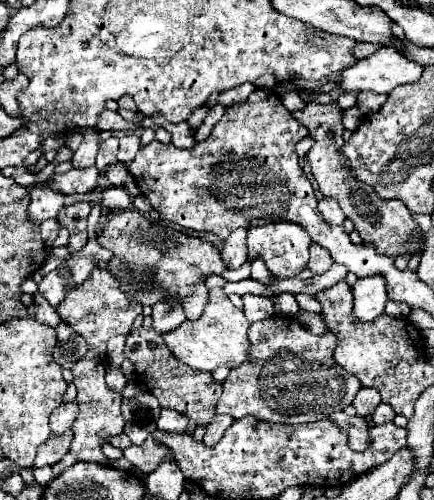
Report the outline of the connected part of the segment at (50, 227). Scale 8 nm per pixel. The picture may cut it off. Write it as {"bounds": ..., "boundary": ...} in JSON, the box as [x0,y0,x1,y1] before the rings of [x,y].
{"bounds":[41,219,59,245],"boundary":[[[55,219],[51,221],[45,221],[41,227],[41,237],[45,241],[45,245],[51,245],[55,239],[57,239],[57,233],[59,233],[59,223]]]}

